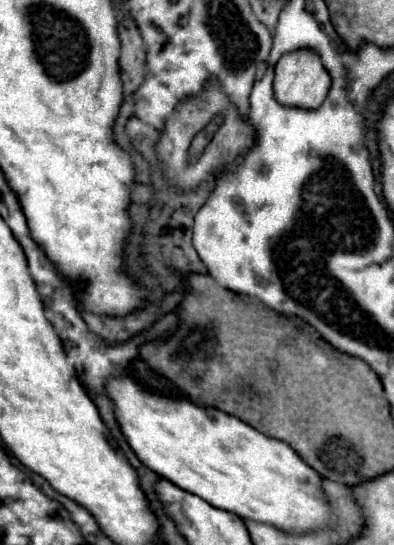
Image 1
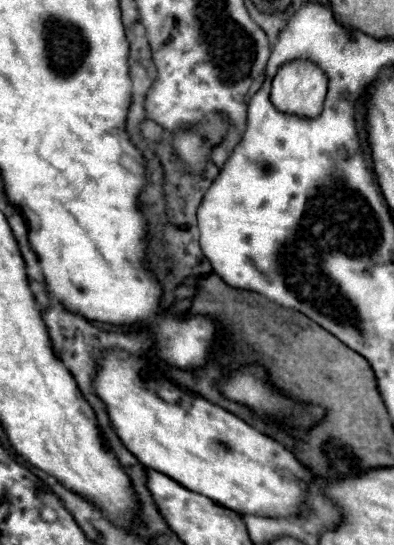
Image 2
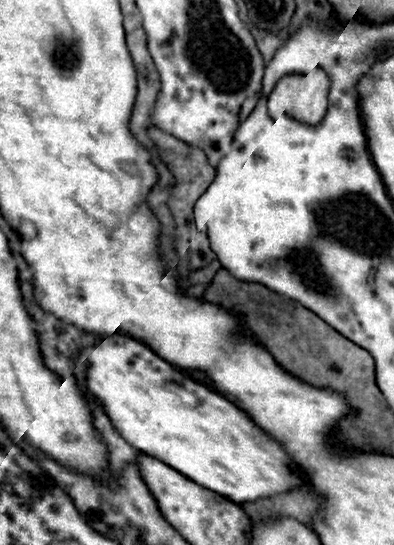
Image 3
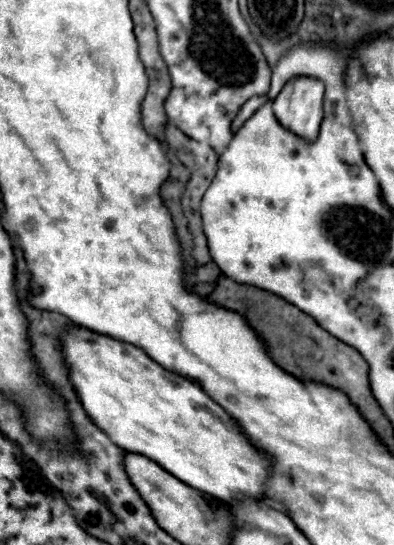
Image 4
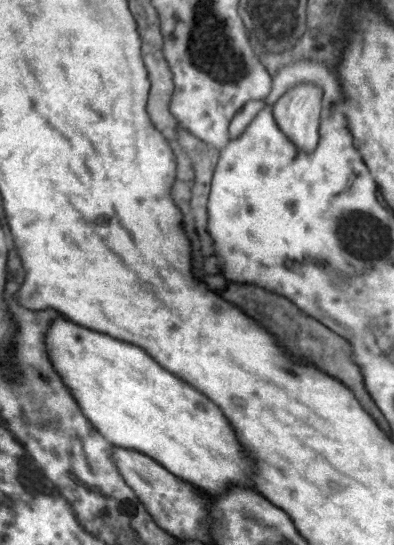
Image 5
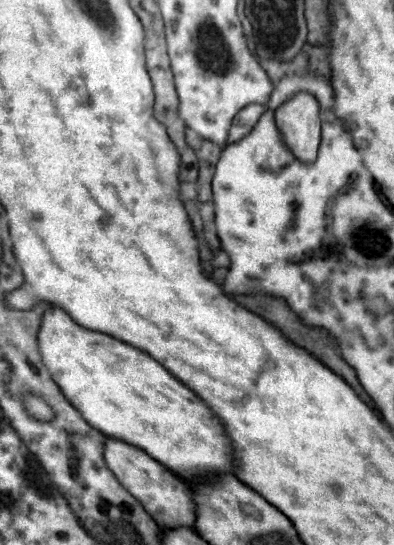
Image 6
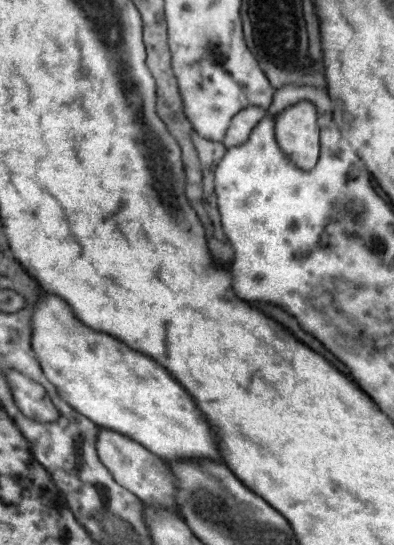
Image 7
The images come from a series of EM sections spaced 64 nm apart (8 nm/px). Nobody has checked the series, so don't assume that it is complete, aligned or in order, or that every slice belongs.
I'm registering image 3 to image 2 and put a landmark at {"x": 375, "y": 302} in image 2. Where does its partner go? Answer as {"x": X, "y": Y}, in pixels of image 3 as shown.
{"x": 379, "y": 297}

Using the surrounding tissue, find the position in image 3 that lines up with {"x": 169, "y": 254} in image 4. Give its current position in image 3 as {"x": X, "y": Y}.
{"x": 165, "y": 259}

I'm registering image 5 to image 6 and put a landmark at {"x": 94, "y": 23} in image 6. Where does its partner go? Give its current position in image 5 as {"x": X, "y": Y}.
{"x": 94, "y": 23}

